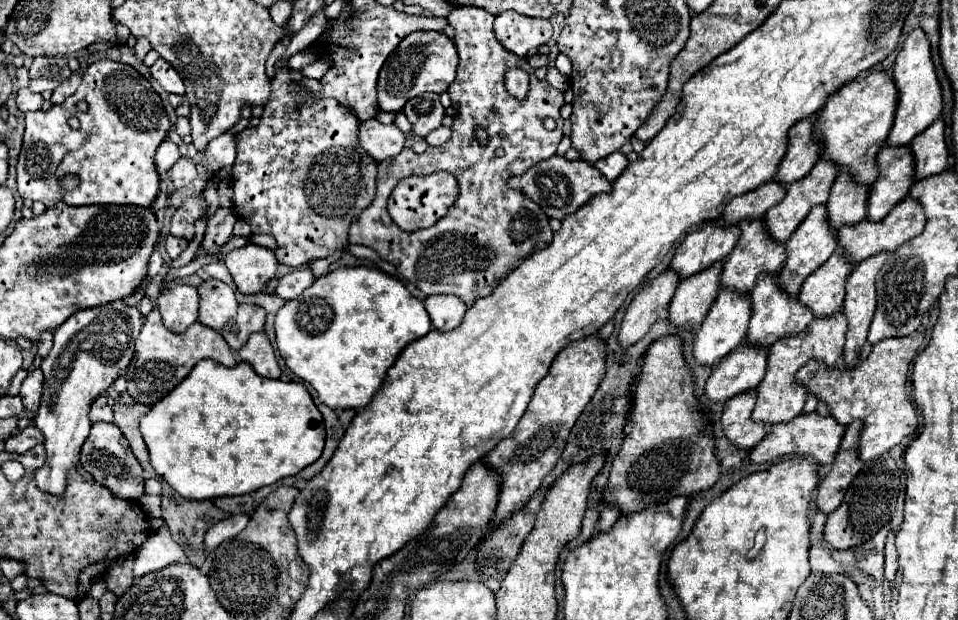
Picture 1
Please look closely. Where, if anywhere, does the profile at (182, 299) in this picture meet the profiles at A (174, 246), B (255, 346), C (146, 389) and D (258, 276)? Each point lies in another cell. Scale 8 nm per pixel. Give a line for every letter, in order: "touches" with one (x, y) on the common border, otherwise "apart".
A: apart
B: apart
C: touches (168, 328)
D: apart

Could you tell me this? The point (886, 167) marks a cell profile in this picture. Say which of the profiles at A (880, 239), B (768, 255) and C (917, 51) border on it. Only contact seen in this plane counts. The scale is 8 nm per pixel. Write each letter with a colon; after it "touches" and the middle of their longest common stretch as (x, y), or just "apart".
A: touches (888, 213)
B: apart
C: touches (895, 146)

